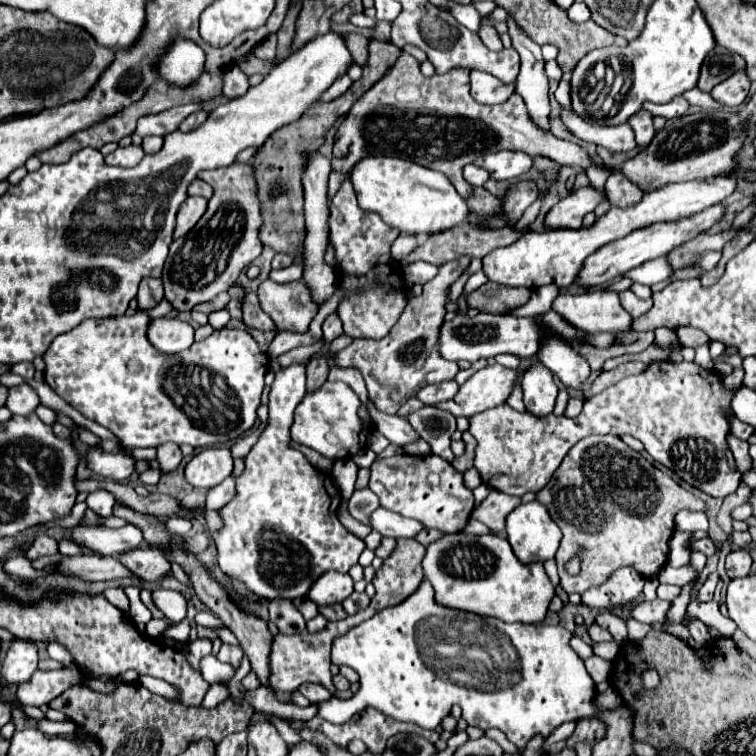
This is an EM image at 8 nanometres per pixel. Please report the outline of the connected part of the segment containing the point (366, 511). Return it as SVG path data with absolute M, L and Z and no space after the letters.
M360 489L360 491L354 491L352 499L348 501L348 511L354 519L370 525L370 513L374 509L380 507L380 501L378 497L370 491L370 489Z

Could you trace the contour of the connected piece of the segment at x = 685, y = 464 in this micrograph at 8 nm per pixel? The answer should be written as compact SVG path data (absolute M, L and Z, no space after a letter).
M654 361L648 365L646 371L634 377L626 377L616 385L608 387L600 395L584 401L584 409L578 417L558 417L554 413L546 417L534 417L530 411L516 411L508 403L488 409L470 417L470 433L476 437L476 457L474 467L478 469L482 483L490 485L492 489L504 491L508 495L522 497L526 491L540 491L554 475L566 453L588 435L632 435L640 439L646 451L666 465L668 469L676 471L686 483L698 487L700 491L712 497L728 497L736 491L740 483L740 473L734 467L732 455L728 451L728 433L730 433L730 415L732 415L732 397L736 389L728 389L724 385L722 375L716 369L704 369L694 361Z

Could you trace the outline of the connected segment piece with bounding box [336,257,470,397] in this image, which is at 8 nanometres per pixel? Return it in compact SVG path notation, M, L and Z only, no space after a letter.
M460 257L454 261L448 261L440 267L438 275L424 285L424 291L420 297L410 299L404 313L400 315L398 323L392 327L392 331L384 339L354 339L346 349L338 351L336 365L340 367L356 367L362 371L366 387L376 395L390 397L392 387L396 387L402 395L412 397L420 383L426 379L428 373L436 371L438 381L454 379L460 367L454 361L446 361L438 353L438 329L444 321L444 305L446 305L446 289L460 277L460 273L468 267L470 259Z

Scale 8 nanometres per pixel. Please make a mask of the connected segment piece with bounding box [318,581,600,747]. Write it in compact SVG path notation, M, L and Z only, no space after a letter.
M422 581L422 585L402 603L382 609L380 613L376 613L372 619L352 627L346 635L338 637L332 645L332 663L334 665L350 665L352 669L358 671L360 675L360 689L354 697L350 699L340 699L340 697L332 696L330 701L324 701L322 705L318 705L318 717L330 721L330 723L346 723L352 715L360 713L366 707L374 707L382 713L386 713L386 717L396 719L396 721L408 721L408 723L416 723L424 729L436 729L440 719L444 715L450 713L452 705L460 705L462 709L462 717L466 719L468 725L480 727L480 729L500 729L502 733L506 733L506 737L516 745L516 747L524 747L528 743L528 739L536 733L548 737L550 731L558 725L562 725L564 721L578 721L582 717L592 717L596 715L600 709L594 705L594 681L590 679L590 675L586 673L584 661L574 653L574 649L570 647L570 637L572 633L568 629L564 629L562 625L526 625L526 623L504 623L492 617L478 617L476 613L466 613L466 611L458 611L458 609L446 609L444 605L438 605L434 601L434 587L428 581Z

